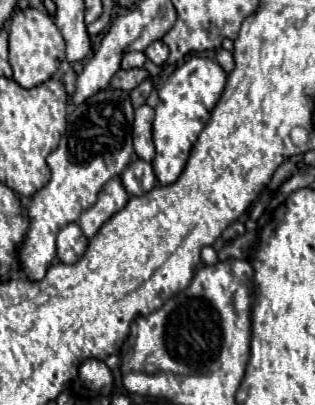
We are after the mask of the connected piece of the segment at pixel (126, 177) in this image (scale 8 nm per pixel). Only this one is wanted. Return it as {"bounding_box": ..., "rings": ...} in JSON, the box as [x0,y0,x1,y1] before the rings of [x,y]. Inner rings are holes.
{"bounding_box":[121,160,157,196],"rings":[[[145,160],[131,162],[125,168],[125,172],[121,174],[121,180],[123,180],[123,186],[127,188],[127,192],[131,196],[141,196],[157,184],[157,176],[155,176],[151,164]]]}

